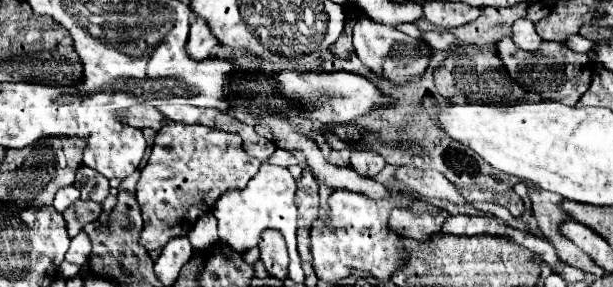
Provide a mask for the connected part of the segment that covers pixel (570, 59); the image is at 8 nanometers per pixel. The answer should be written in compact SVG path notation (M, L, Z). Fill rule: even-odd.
M503 38L499 42L499 56L509 70L509 76L521 88L539 92L545 100L559 100L567 106L575 106L579 102L579 98L587 92L595 72L595 64L587 54L577 54L559 42L543 42L537 52L525 52L511 38Z

